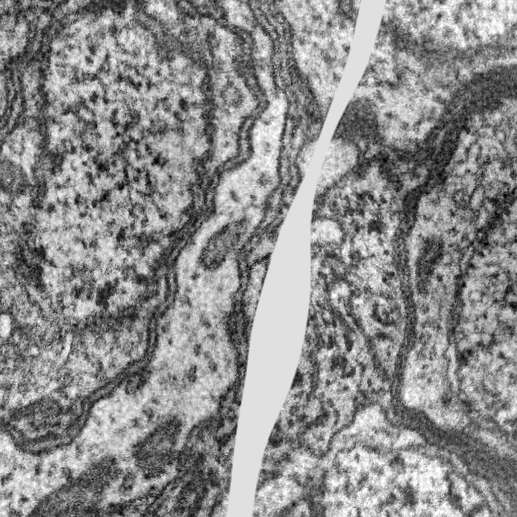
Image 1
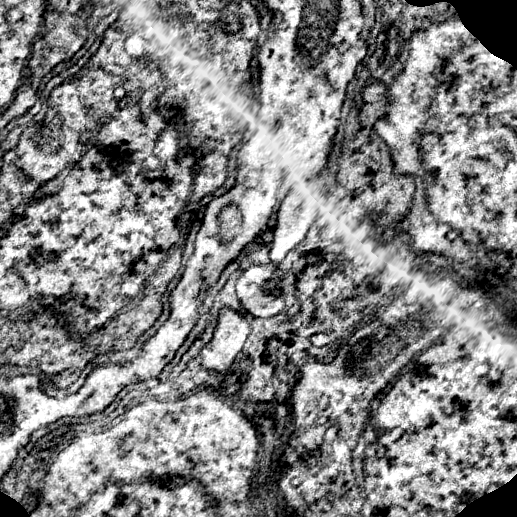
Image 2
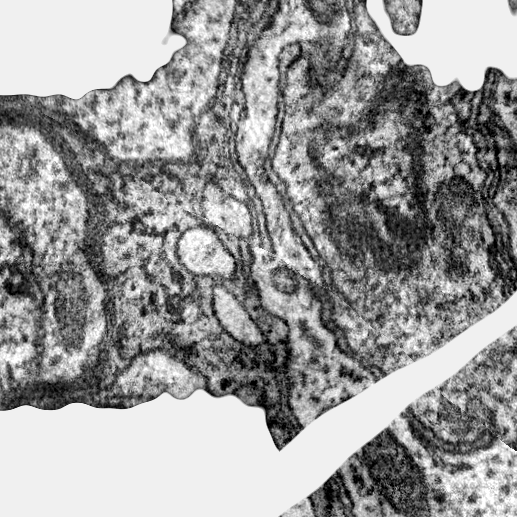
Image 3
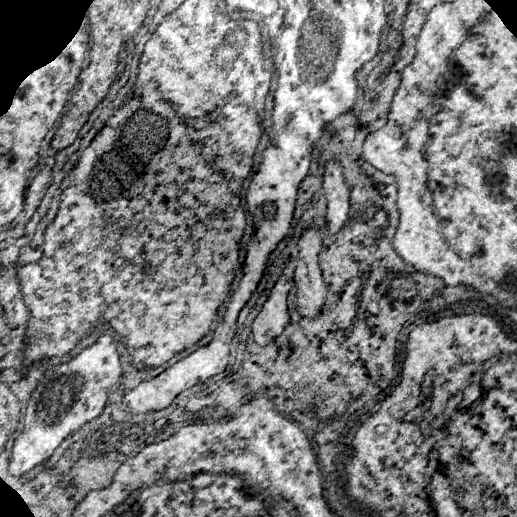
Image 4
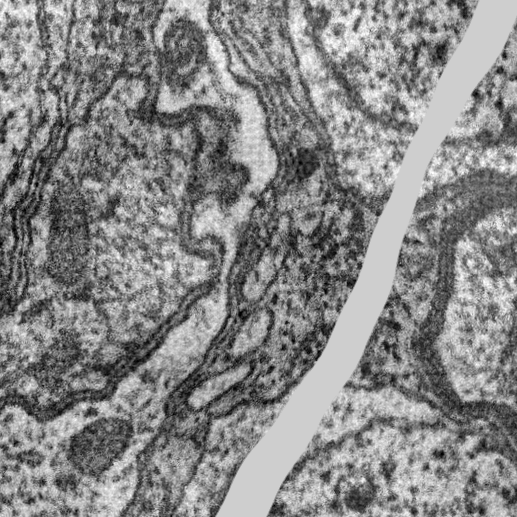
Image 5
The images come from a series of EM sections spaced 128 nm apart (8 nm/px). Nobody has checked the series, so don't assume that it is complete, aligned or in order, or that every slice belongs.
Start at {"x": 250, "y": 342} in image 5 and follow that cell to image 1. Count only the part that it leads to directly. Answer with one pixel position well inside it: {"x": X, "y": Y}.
{"x": 323, "y": 230}

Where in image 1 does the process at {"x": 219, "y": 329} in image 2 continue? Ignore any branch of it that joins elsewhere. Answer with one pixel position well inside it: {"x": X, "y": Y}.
{"x": 333, "y": 157}

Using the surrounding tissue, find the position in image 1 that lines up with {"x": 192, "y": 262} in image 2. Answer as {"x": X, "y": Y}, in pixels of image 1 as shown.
{"x": 208, "y": 216}

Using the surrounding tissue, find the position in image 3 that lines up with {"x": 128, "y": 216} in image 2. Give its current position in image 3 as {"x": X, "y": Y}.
{"x": 364, "y": 196}

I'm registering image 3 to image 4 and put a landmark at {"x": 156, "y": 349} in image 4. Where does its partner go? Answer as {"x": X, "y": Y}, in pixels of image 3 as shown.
{"x": 294, "y": 124}

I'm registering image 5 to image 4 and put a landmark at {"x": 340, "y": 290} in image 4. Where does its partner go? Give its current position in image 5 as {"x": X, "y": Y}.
{"x": 307, "y": 302}

